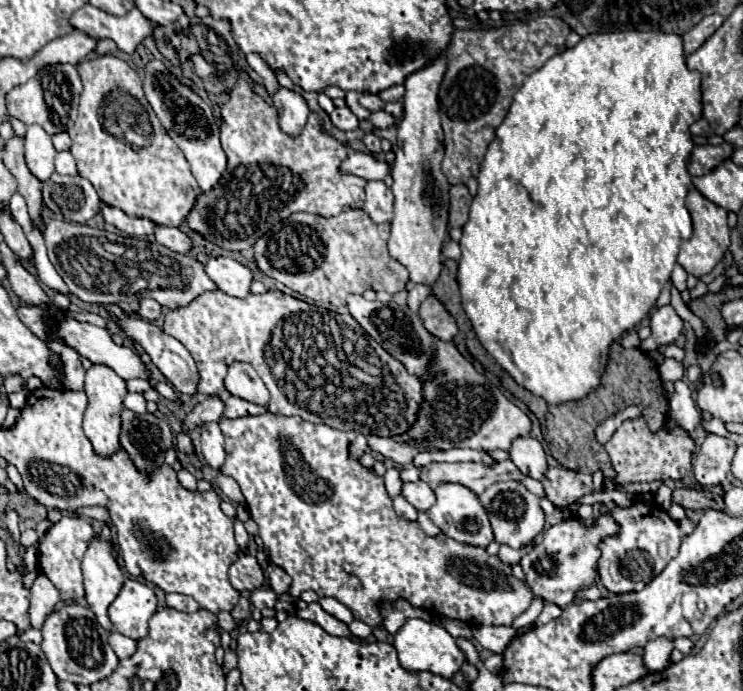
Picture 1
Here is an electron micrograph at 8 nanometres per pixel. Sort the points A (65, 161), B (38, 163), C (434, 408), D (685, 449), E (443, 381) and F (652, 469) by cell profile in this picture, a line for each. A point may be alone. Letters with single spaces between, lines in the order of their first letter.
A
B
C E
D F

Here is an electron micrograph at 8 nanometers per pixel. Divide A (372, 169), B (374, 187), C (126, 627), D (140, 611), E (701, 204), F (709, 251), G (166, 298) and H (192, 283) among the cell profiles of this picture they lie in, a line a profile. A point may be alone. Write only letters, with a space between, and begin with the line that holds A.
A
B
C D
E F
G H

